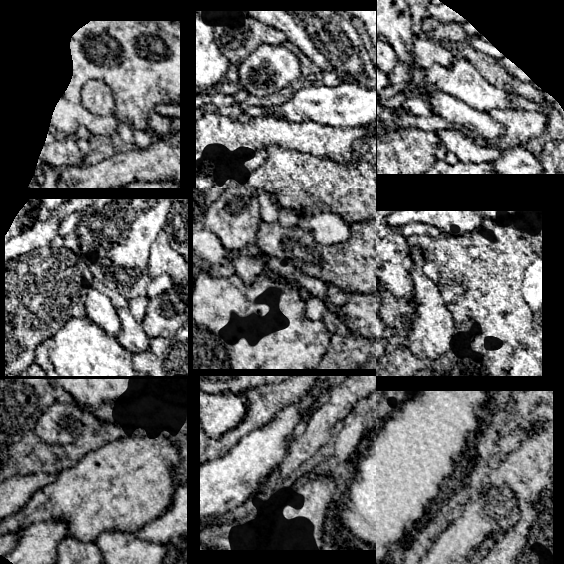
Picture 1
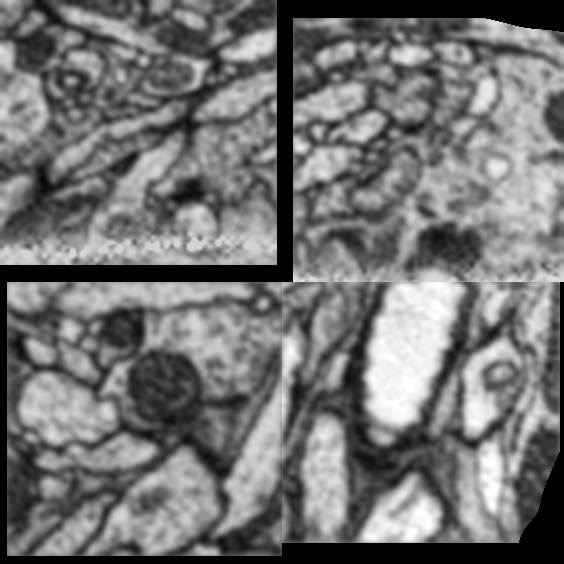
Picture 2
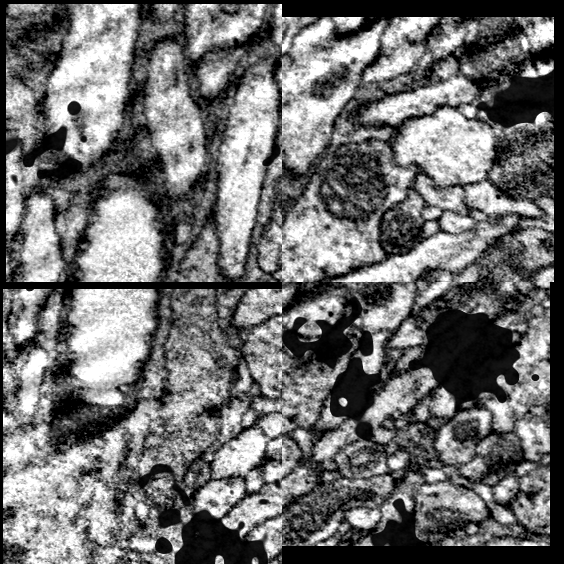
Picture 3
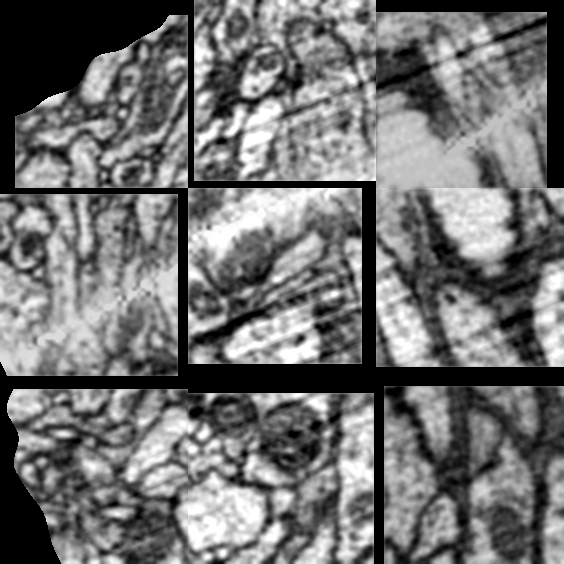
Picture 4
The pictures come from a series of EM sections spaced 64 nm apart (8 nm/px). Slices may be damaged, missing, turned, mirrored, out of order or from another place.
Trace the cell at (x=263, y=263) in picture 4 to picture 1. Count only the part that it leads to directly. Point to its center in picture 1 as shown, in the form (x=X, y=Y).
(x=328, y=226)

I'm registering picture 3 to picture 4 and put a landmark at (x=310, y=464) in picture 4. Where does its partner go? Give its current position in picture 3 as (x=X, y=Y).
(x=350, y=151)

